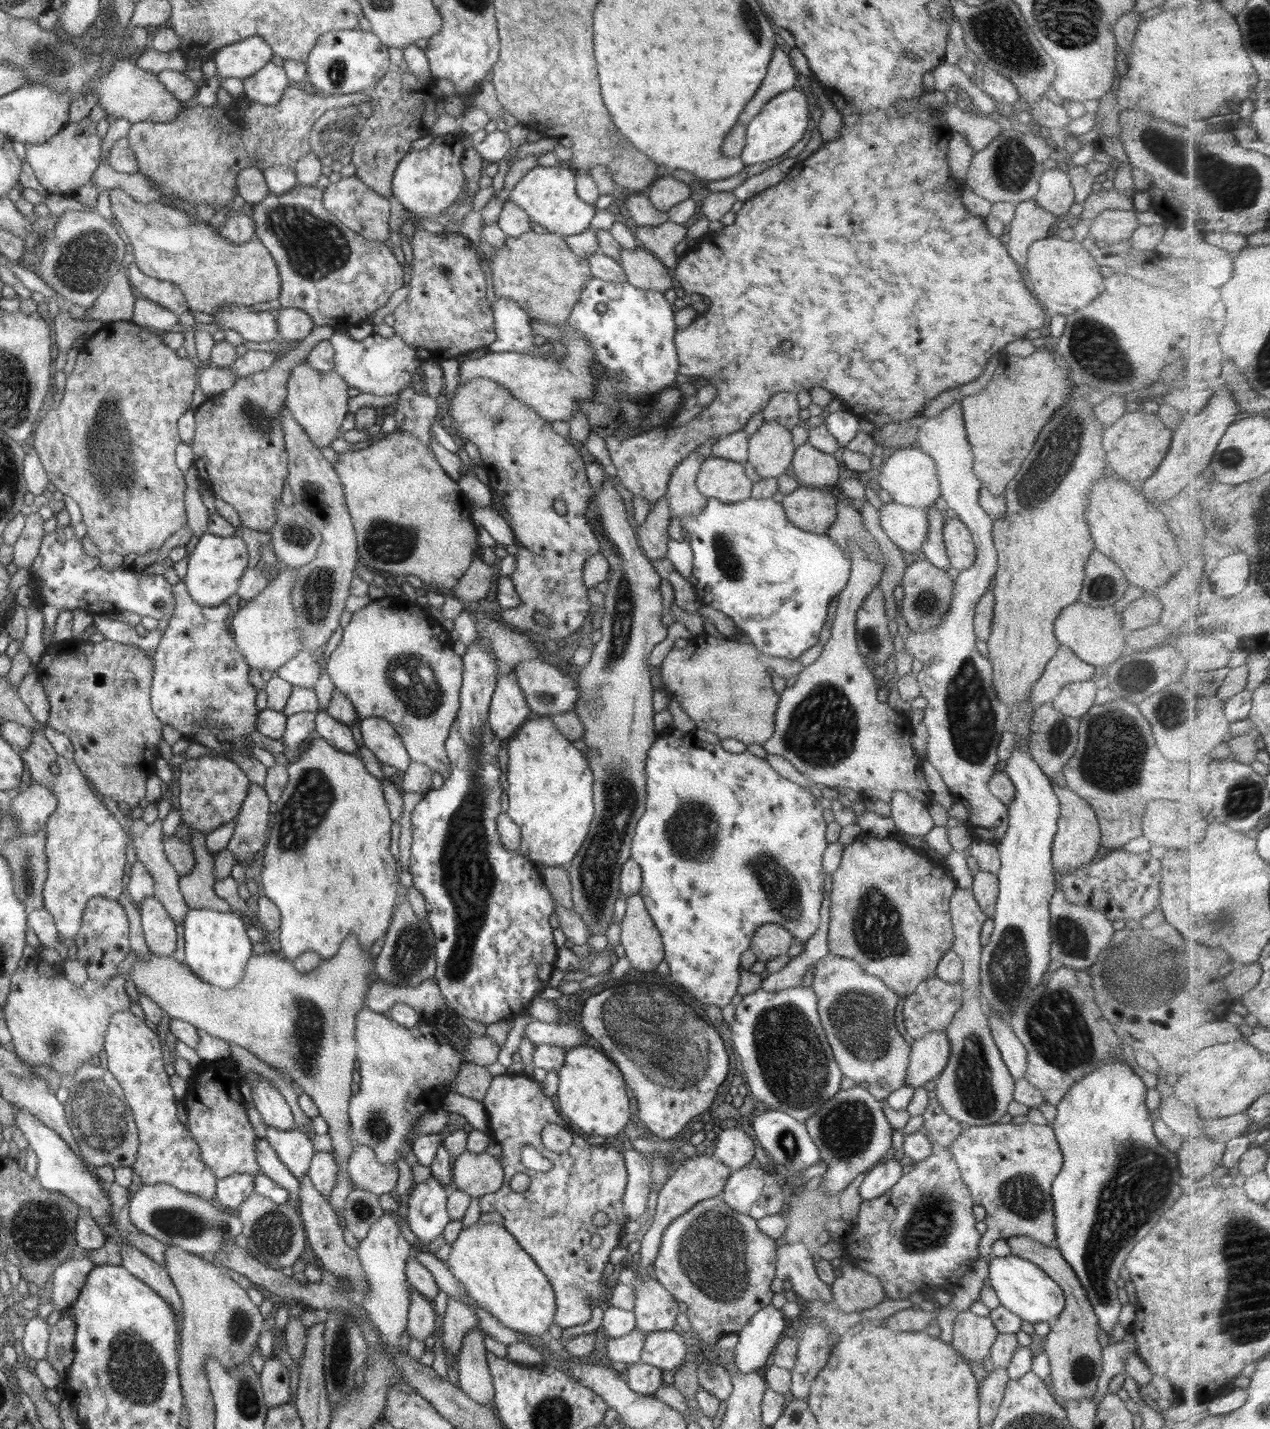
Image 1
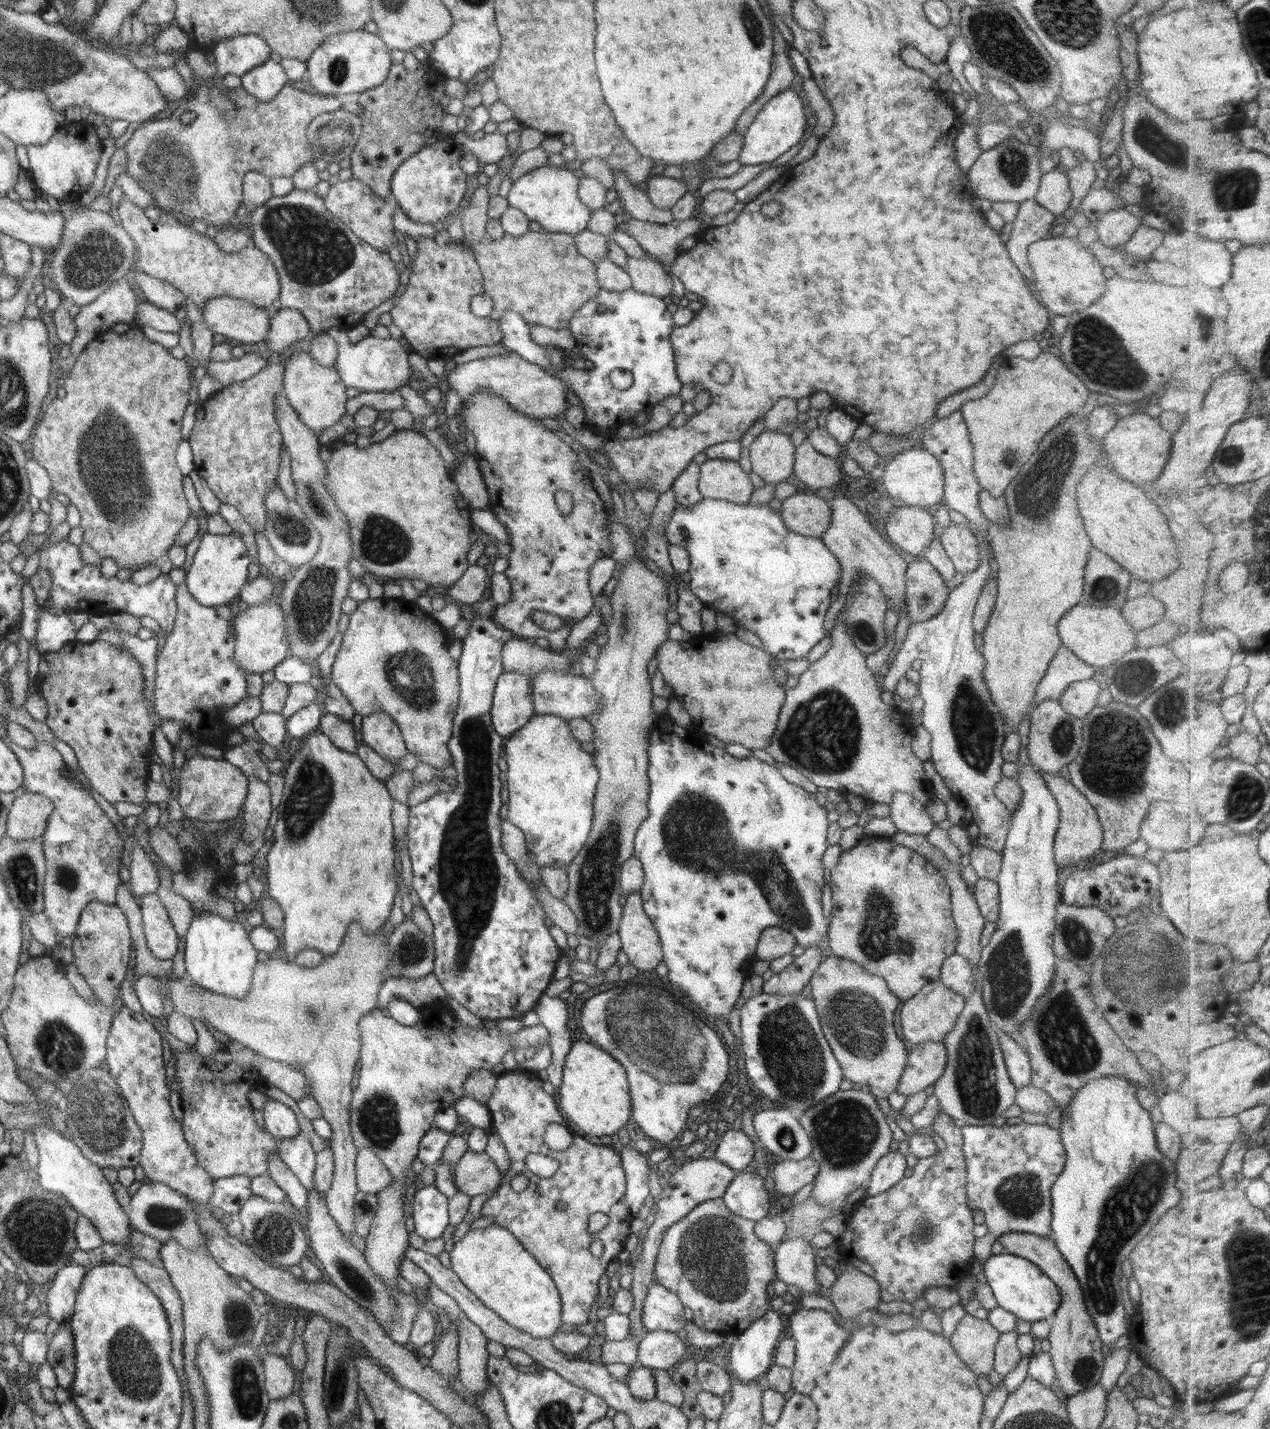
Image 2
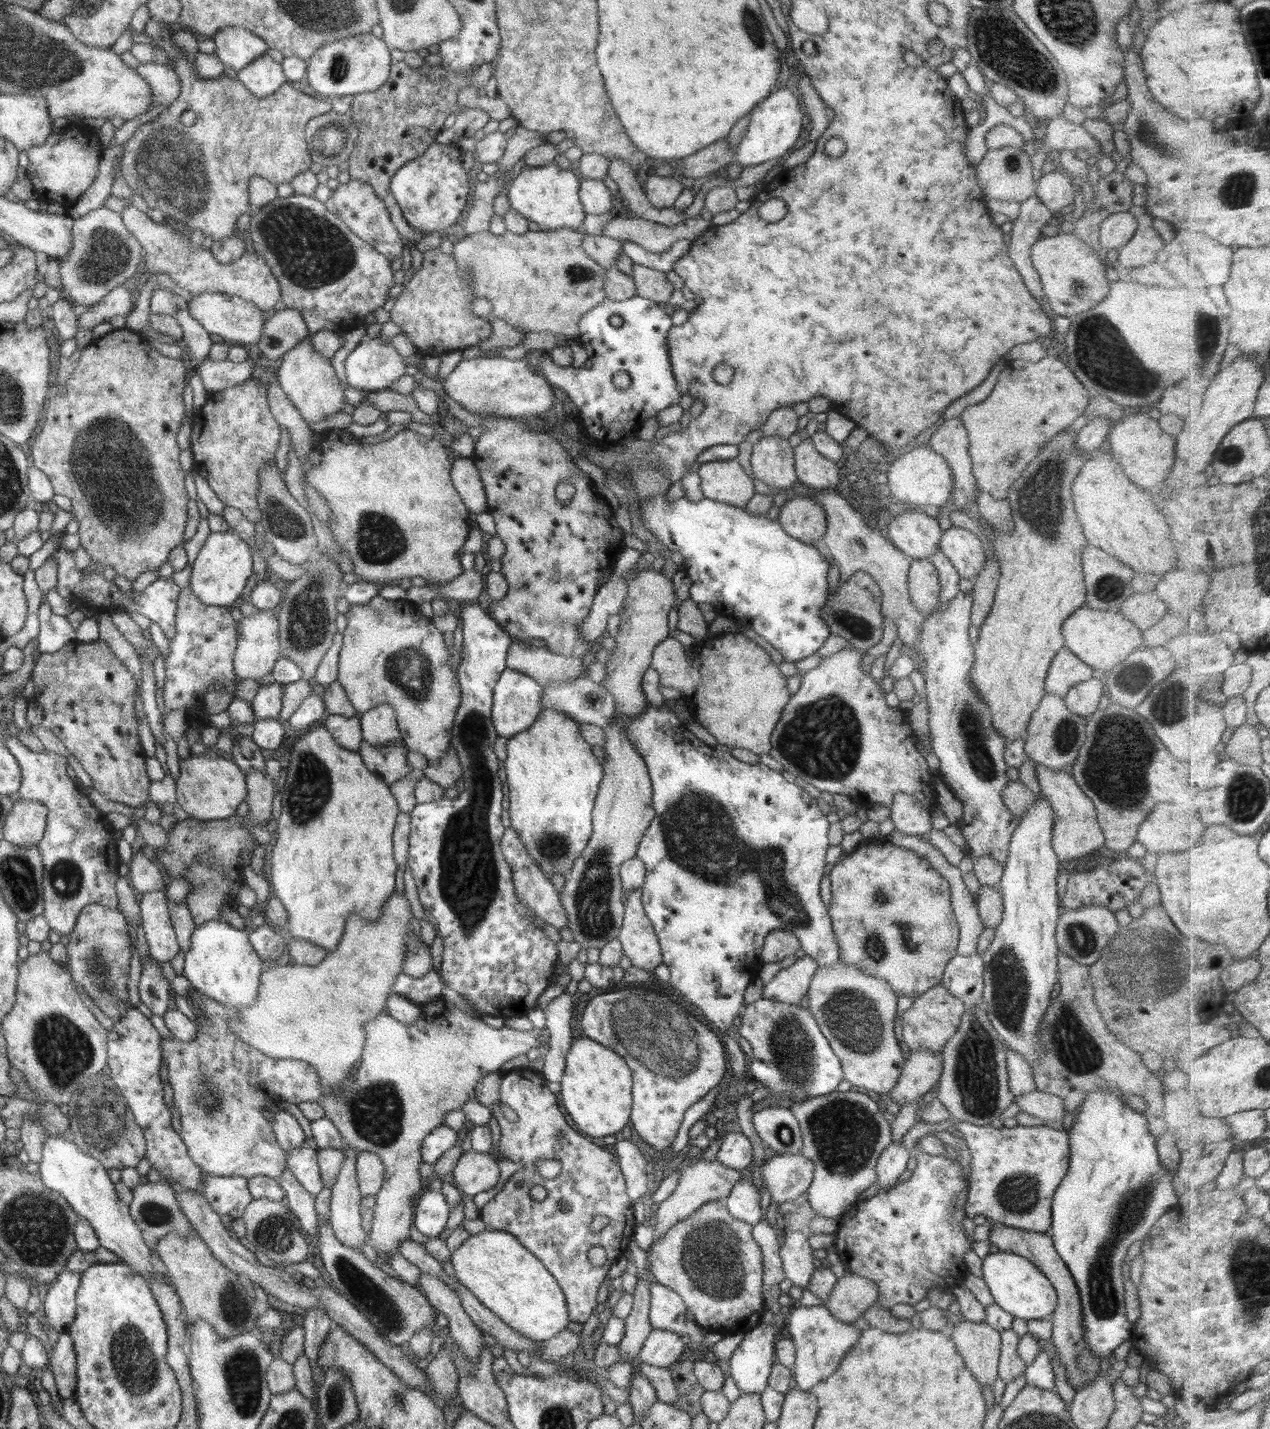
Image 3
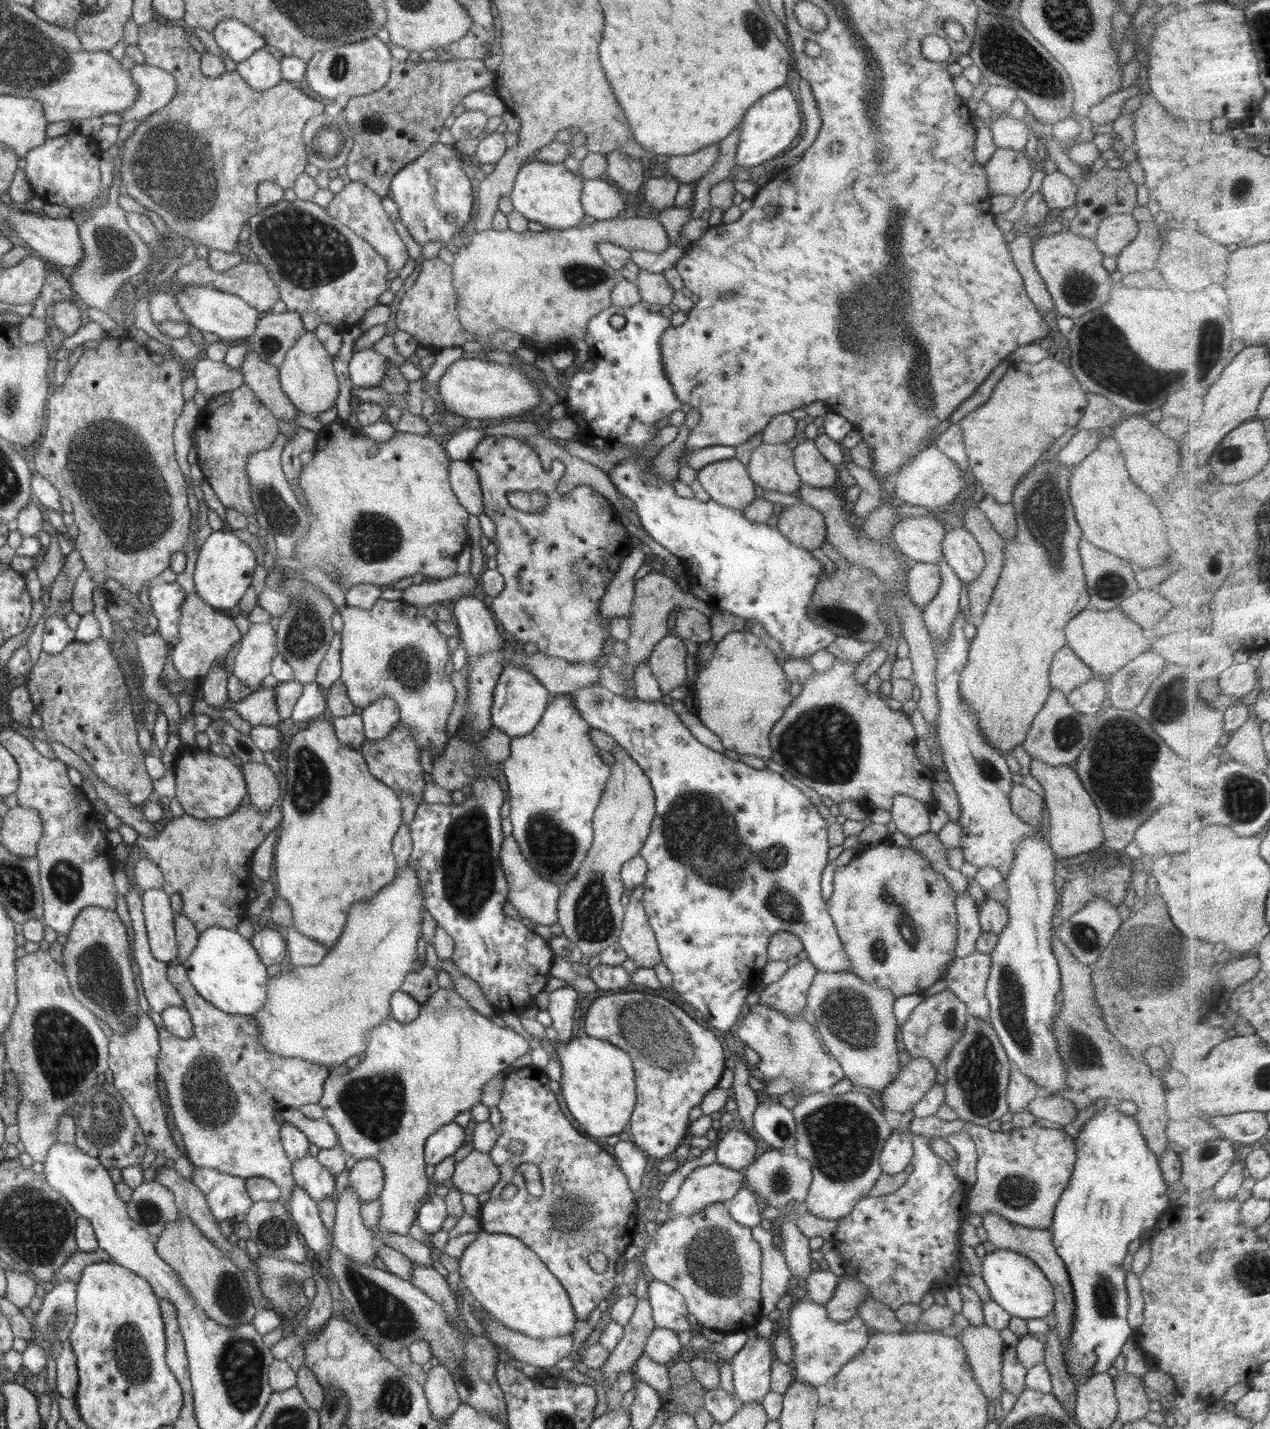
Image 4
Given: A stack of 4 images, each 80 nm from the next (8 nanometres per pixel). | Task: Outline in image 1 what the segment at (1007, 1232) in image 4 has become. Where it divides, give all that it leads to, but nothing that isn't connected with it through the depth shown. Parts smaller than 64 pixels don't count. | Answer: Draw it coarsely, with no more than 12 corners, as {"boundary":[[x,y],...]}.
{"boundary":[[1025,1236],[1014,1256],[1060,1286],[1064,1310],[1044,1354],[1053,1391],[1093,1400],[1102,1373],[1098,1317],[1057,1248]]}

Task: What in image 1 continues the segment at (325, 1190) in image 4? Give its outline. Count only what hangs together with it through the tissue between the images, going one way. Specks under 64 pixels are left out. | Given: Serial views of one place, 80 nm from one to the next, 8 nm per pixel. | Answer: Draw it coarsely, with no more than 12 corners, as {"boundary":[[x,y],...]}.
{"boundary":[[266,1125],[266,1140],[298,1180],[315,1153],[298,1128]]}

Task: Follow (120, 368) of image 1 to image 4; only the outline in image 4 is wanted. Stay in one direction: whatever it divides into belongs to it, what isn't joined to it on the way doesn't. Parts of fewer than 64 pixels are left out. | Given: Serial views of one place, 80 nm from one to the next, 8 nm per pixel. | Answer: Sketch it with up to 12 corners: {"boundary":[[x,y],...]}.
{"boundary":[[126,332],[47,398],[34,470],[139,598],[191,522],[182,361]]}

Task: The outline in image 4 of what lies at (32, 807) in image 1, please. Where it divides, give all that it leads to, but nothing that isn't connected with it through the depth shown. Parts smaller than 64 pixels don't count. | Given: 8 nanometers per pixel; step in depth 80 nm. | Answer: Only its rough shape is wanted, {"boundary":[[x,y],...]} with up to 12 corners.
{"boundary":[[33,808],[4,815],[1,845],[36,857],[43,822]]}

